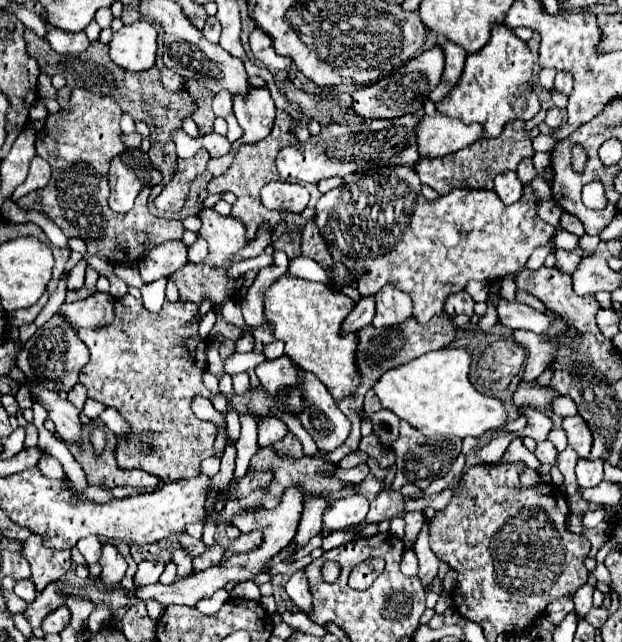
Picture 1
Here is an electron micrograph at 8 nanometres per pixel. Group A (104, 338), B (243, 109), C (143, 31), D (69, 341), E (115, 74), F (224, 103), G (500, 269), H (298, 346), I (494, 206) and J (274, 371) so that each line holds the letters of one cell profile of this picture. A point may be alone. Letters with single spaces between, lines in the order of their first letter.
A
B
C
D
E
F
G I
H
J

